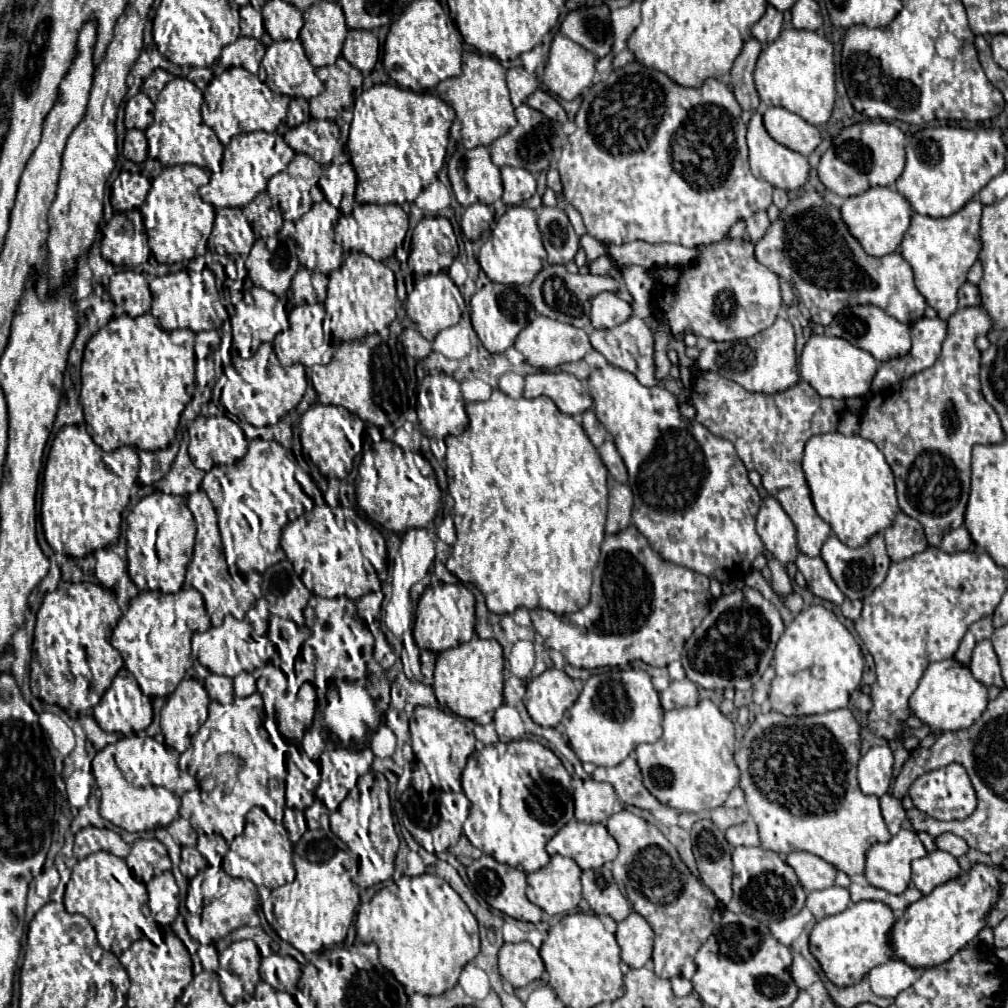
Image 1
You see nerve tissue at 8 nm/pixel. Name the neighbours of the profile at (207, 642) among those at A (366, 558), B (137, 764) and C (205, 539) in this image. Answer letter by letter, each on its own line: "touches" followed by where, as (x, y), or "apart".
A: apart
B: apart
C: touches (224, 619)

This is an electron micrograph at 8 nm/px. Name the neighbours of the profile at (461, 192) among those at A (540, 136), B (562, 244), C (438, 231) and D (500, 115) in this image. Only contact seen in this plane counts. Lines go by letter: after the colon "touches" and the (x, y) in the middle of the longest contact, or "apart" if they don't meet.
A: touches (492, 159)
B: apart
C: apart
D: touches (472, 148)

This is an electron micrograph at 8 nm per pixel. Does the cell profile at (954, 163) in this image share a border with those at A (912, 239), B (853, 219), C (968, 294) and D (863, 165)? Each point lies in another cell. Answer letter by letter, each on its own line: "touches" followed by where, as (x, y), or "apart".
A: touches (944, 216)
B: touches (904, 198)
C: apart
D: touches (904, 163)

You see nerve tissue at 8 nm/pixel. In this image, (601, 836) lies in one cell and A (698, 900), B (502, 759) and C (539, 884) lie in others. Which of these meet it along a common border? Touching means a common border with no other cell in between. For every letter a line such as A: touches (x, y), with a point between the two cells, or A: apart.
A: touches (616, 843)
B: touches (554, 835)
C: touches (570, 858)

